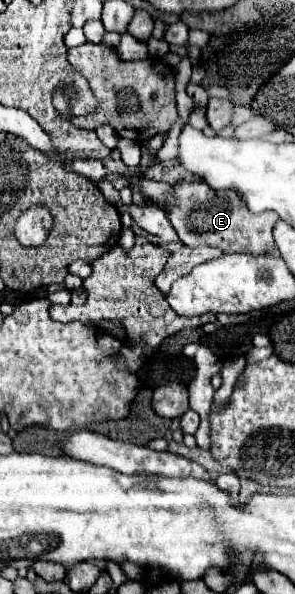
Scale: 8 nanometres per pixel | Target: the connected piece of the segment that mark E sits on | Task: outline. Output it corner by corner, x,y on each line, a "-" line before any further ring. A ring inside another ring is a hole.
177,183
173,185
177,201
167,205
167,217
177,231
179,239
187,247
211,245
219,247
223,253
249,253
249,255
263,255
275,253
273,241
273,227
279,221
275,211
263,211
259,215
251,213
241,197
235,191
213,191
207,183

